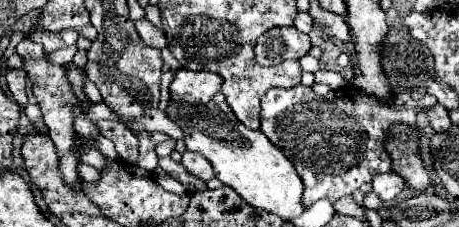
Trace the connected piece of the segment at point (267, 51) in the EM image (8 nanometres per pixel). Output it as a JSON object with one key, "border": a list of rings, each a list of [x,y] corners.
{"border":[[[295,27],[271,29],[257,39],[255,57],[261,65],[277,65],[287,59],[301,59],[311,49],[309,35],[299,33]]]}

